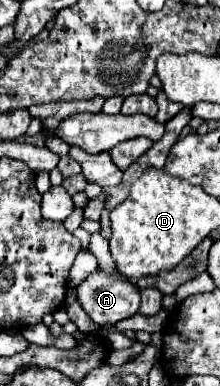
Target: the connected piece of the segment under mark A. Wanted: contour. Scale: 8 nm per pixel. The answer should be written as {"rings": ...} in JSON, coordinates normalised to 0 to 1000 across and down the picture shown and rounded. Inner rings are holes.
{"rings":[[[436,702],[409,718],[391,718],[364,744],[355,744],[355,780],[373,790],[373,801],[400,811],[400,821],[445,842],[527,842],[527,832],[582,826],[609,811],[627,811],[627,790],[636,790],[636,764],[627,764],[627,744],[609,733],[573,733],[555,723],[518,723],[491,707]]]}

